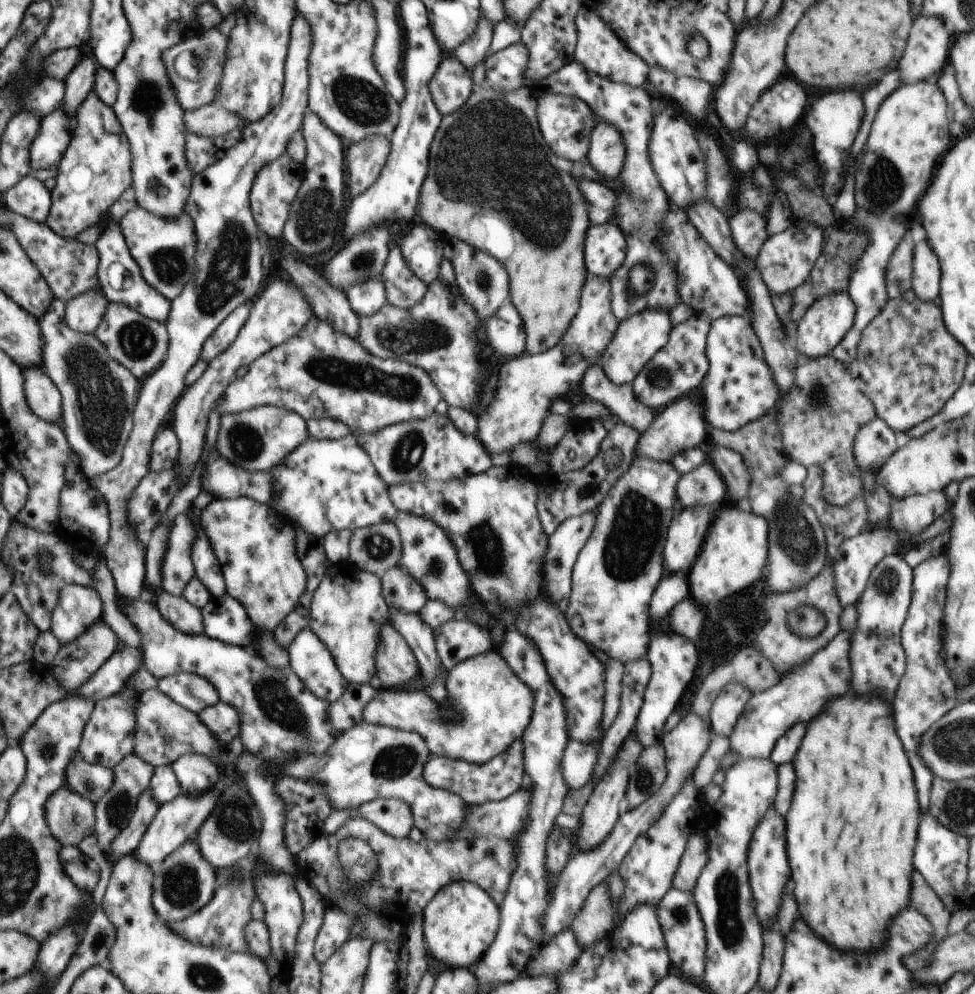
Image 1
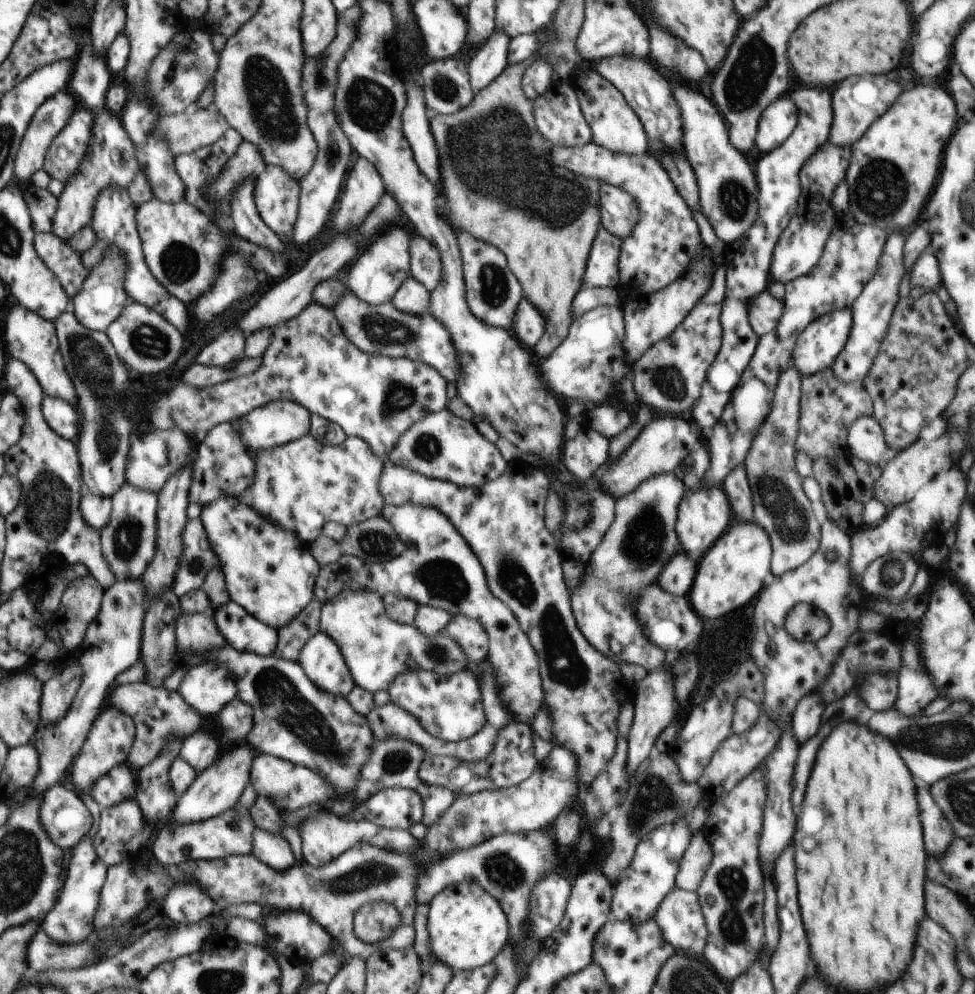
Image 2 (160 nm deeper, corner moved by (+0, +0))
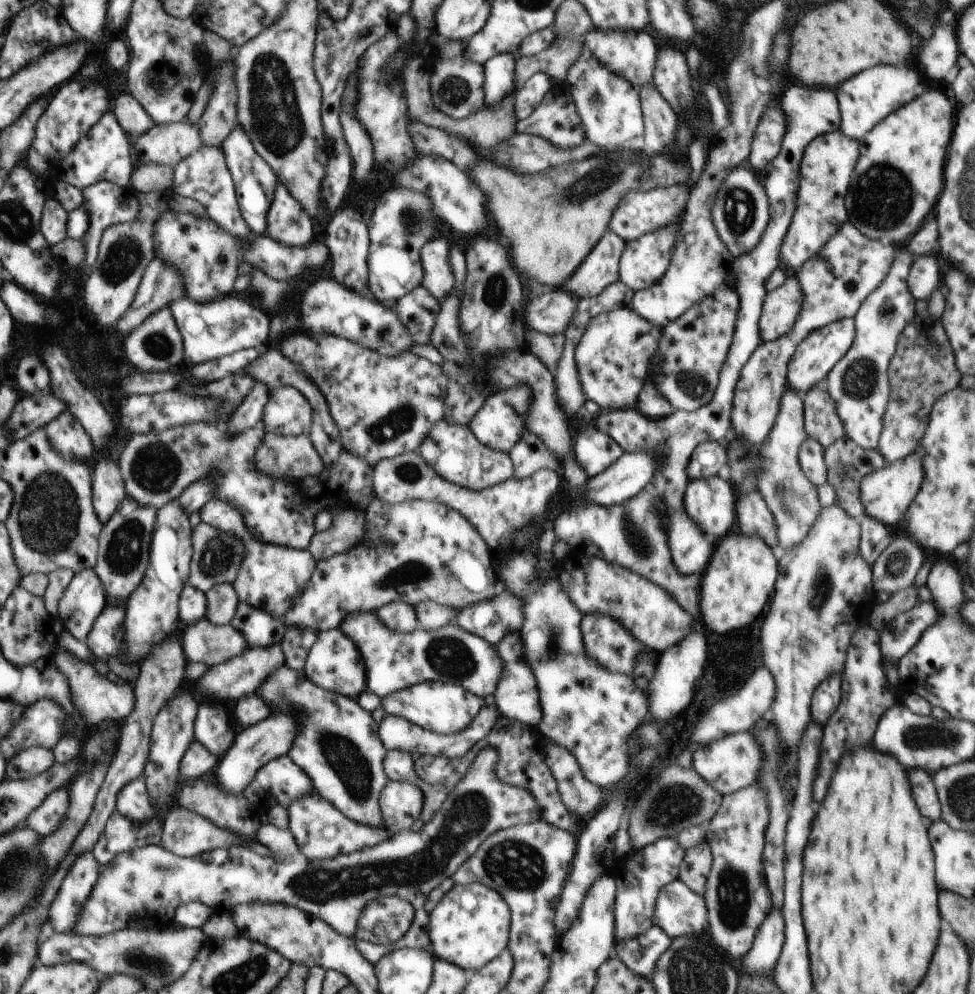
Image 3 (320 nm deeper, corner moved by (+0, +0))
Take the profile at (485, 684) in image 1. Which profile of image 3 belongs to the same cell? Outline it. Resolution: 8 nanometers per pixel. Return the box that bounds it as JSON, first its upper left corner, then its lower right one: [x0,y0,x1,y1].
[379,704,502,759]

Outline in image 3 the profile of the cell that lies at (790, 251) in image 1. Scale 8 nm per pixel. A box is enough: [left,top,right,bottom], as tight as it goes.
[780,130,858,273]

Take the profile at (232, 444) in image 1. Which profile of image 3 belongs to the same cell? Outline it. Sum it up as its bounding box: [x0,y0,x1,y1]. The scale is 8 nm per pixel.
[261,385,312,435]

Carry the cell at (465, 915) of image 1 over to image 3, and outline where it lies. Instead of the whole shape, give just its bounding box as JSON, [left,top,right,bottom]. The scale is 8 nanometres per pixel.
[429,882,511,973]

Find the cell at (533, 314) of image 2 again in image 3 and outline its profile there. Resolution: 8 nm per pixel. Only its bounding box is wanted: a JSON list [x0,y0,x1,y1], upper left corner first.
[526,288,578,336]

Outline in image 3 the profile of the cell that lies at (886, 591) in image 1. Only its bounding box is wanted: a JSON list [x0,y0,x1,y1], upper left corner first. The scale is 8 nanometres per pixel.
[871,535,924,594]

